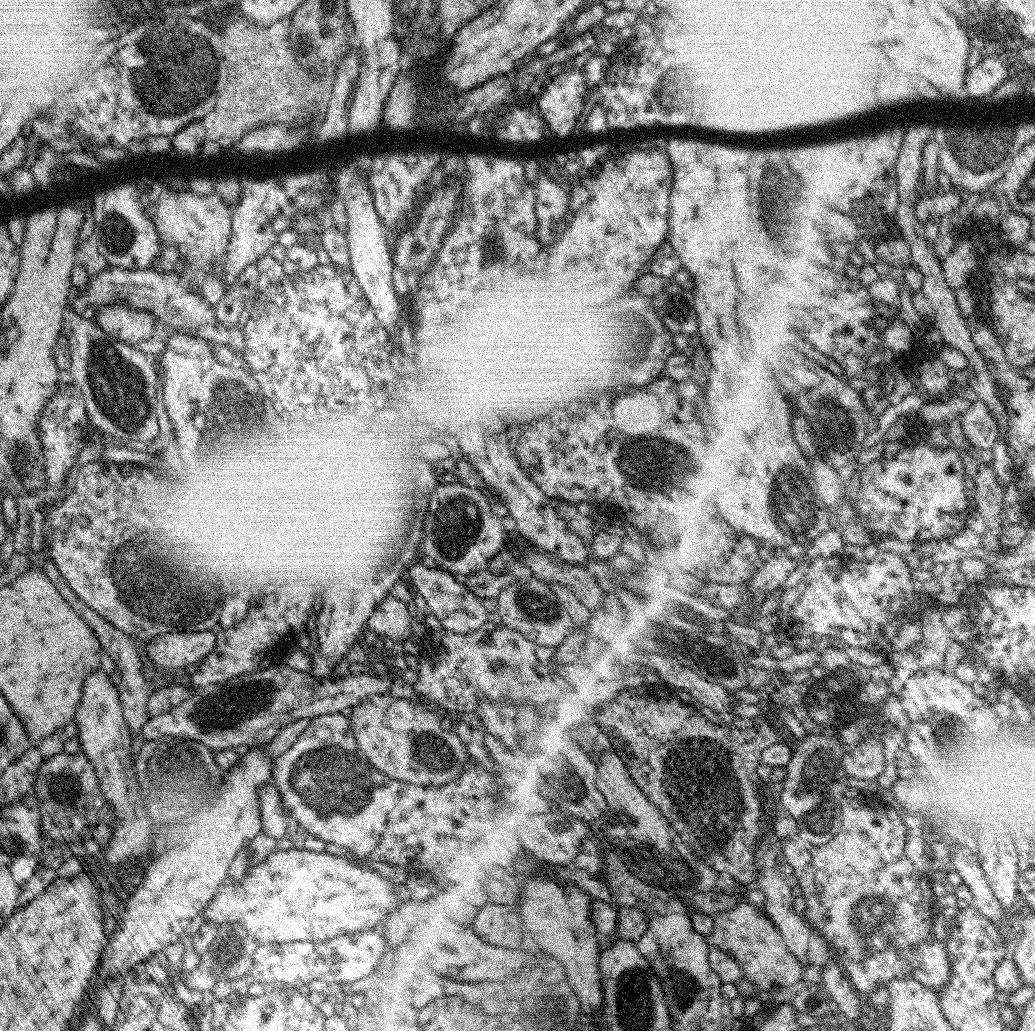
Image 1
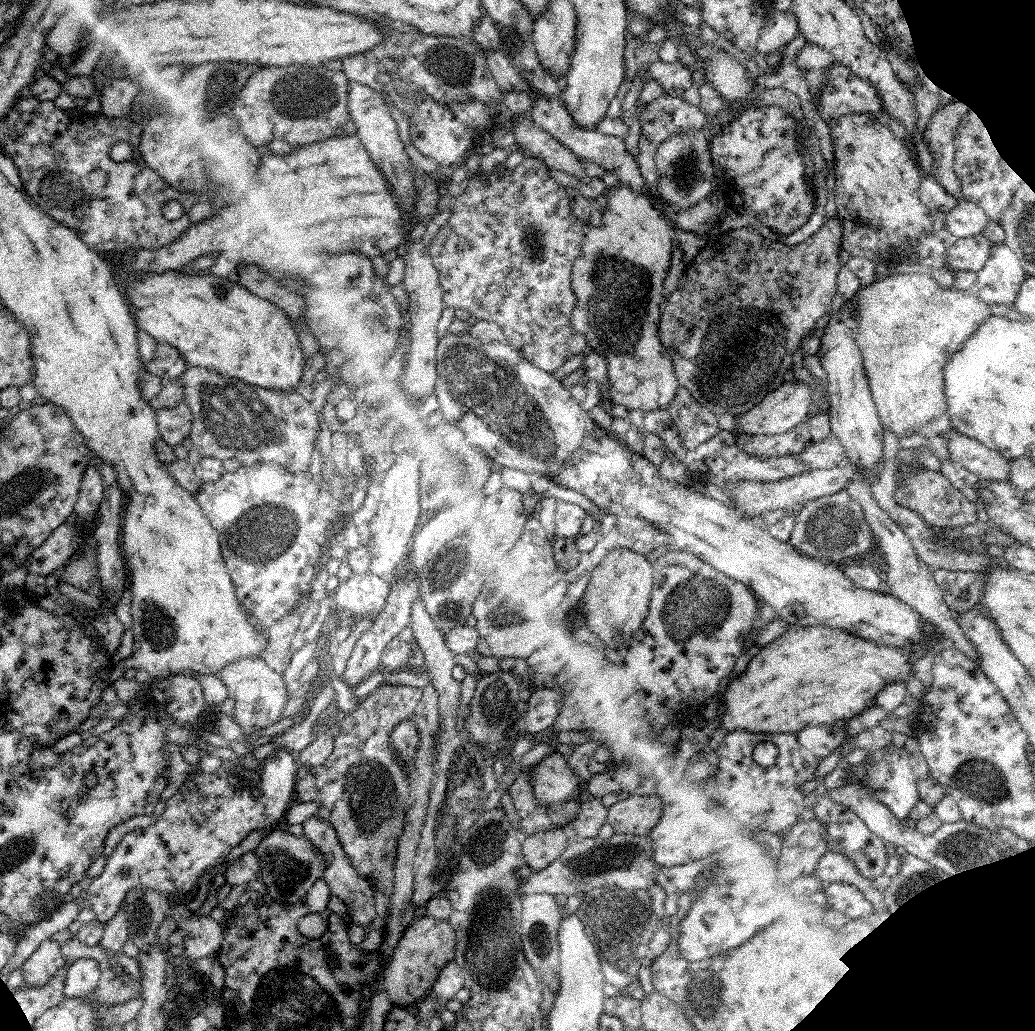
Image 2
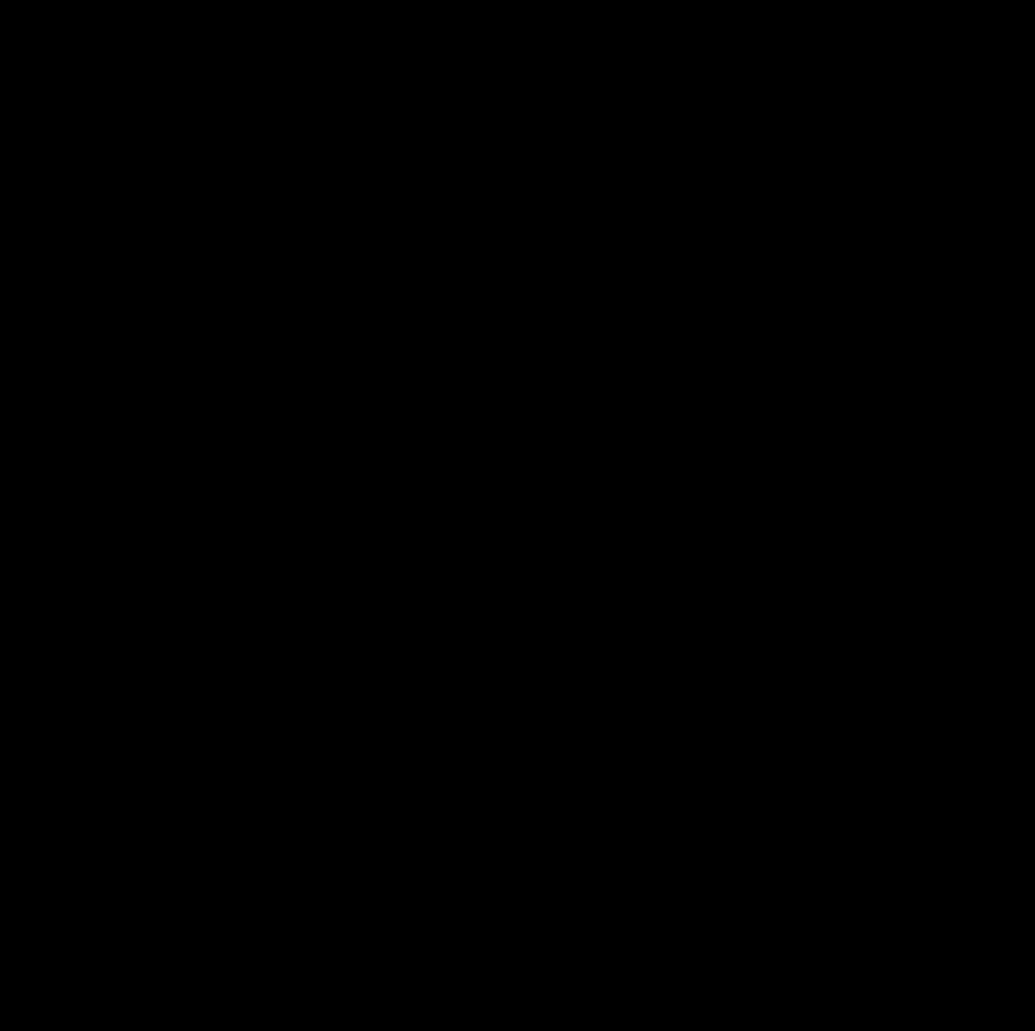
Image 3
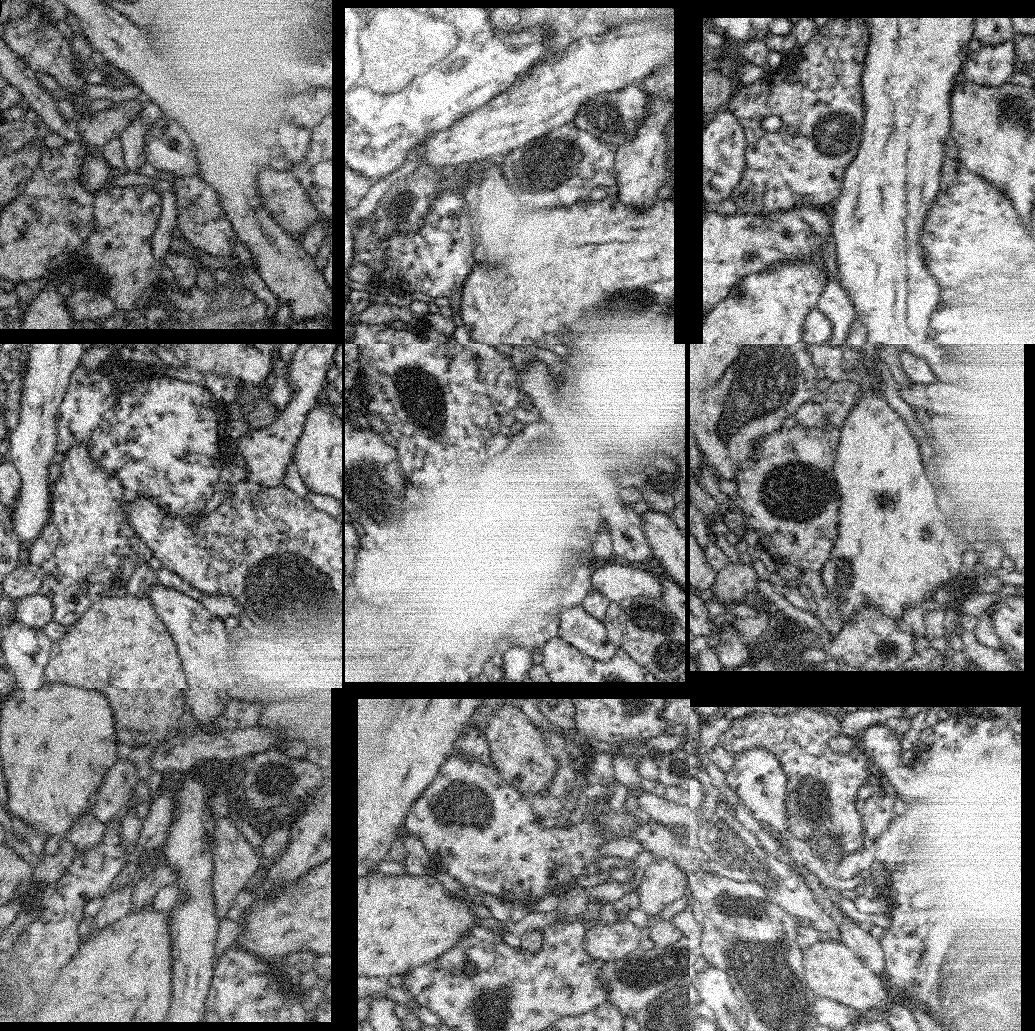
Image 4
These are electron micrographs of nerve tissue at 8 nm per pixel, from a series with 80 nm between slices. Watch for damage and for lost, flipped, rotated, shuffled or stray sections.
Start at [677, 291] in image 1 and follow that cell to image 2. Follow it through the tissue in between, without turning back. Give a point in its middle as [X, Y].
[175, 424]

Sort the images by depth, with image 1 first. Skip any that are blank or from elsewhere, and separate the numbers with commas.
1, 2, 4

